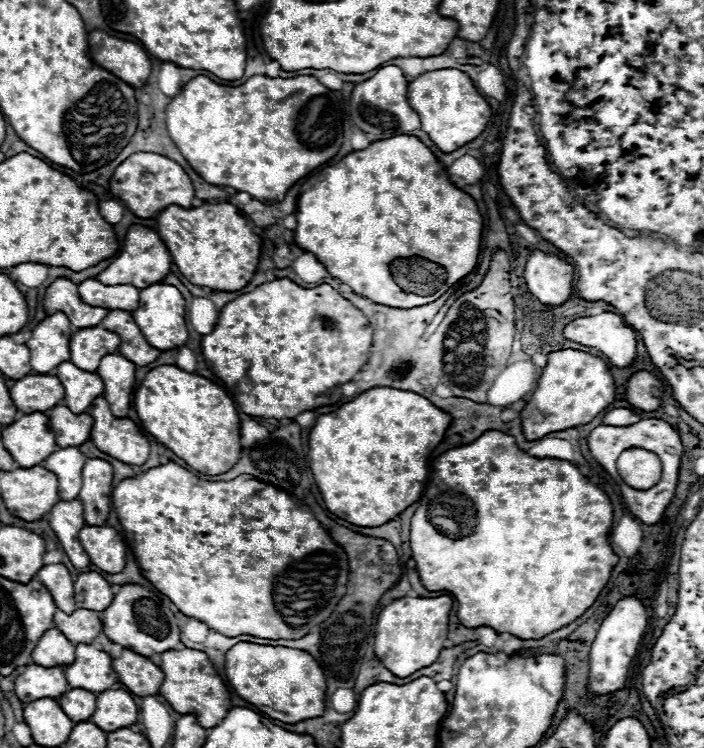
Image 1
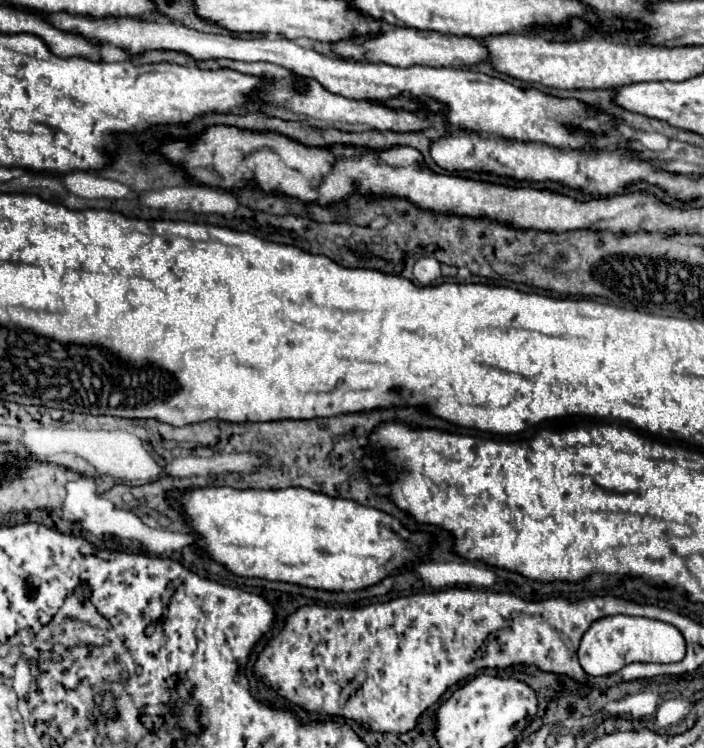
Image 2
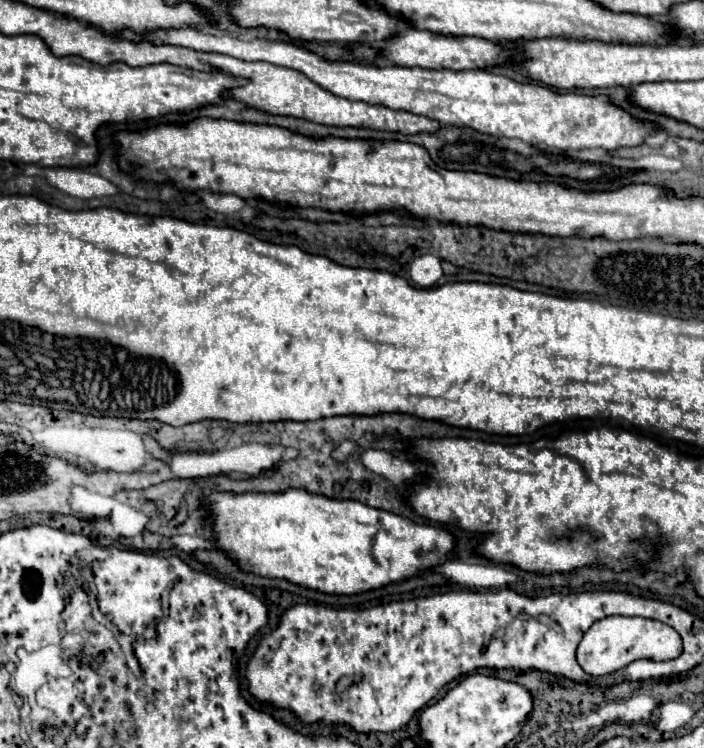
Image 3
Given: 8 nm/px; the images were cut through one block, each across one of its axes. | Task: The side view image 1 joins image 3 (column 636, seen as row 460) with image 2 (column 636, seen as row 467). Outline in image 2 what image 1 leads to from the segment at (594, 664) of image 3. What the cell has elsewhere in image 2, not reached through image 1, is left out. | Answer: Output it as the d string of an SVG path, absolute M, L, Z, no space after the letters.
M608 616L596 620L582 636L578 660L586 674L604 676L614 674L632 662L678 662L684 658L682 634L666 622L634 616Z

